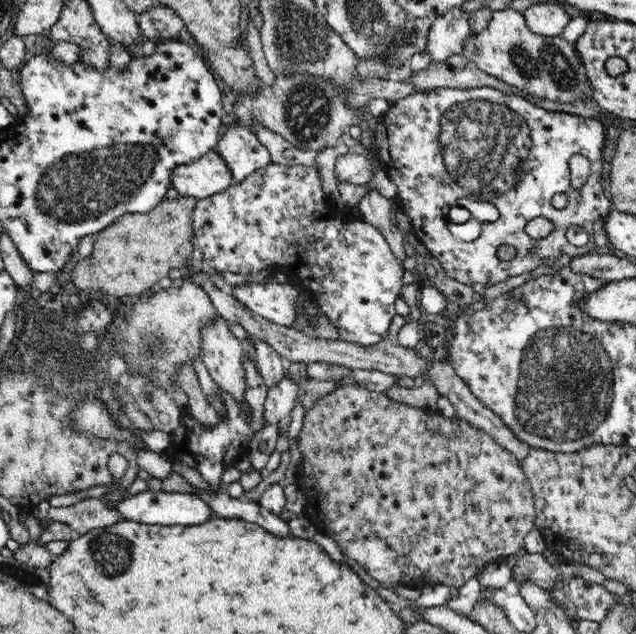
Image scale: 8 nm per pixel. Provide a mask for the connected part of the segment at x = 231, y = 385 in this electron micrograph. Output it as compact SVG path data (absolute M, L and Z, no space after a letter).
M218 316L212 324L206 324L200 330L200 347L202 347L202 362L204 362L212 380L217 386L227 392L230 396L240 403L240 415L243 418L250 418L250 407L244 404L244 390L246 390L246 373L244 373L244 365L242 365L242 344L240 340L228 329L229 323L224 317Z

